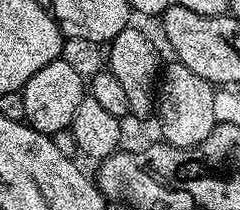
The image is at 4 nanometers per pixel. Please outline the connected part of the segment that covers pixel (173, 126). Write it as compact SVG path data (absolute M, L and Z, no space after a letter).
M171 61L164 66L156 90L155 120L159 127L158 135L173 147L200 147L201 142L217 128L215 117L214 84L207 82L199 73L191 73L187 65Z

